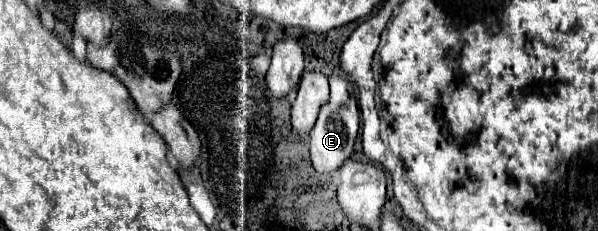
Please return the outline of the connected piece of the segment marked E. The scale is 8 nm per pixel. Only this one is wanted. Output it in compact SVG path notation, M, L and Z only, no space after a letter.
M329 76L329 86L331 86L331 94L329 100L321 106L319 110L319 118L311 130L311 138L309 138L309 152L311 152L311 162L315 166L317 172L327 174L327 172L335 172L353 152L353 144L357 138L357 130L359 130L359 106L357 106L357 98L353 94L353 82L347 80L345 76Z

